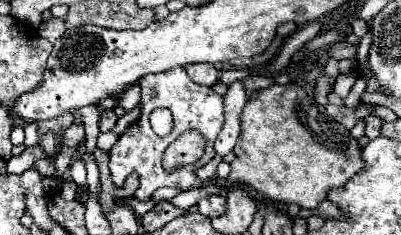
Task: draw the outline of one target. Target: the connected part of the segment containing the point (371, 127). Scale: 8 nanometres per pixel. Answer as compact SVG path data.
M370 114L370 116L366 116L364 124L366 124L366 136L368 138L378 138L380 136L380 128L382 128L384 122L376 114Z

